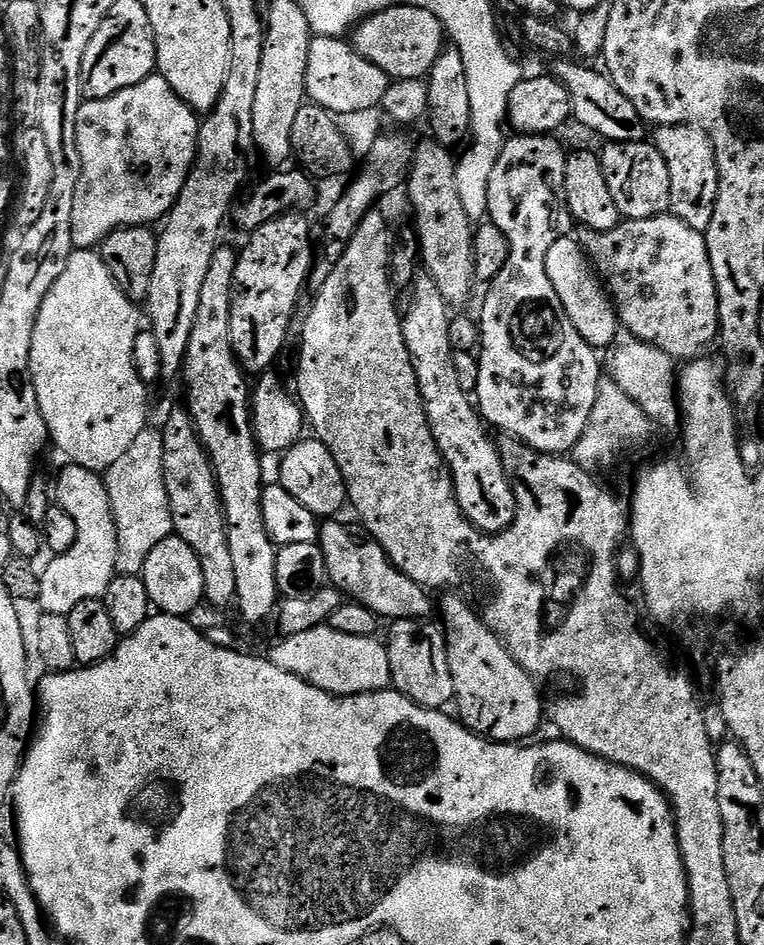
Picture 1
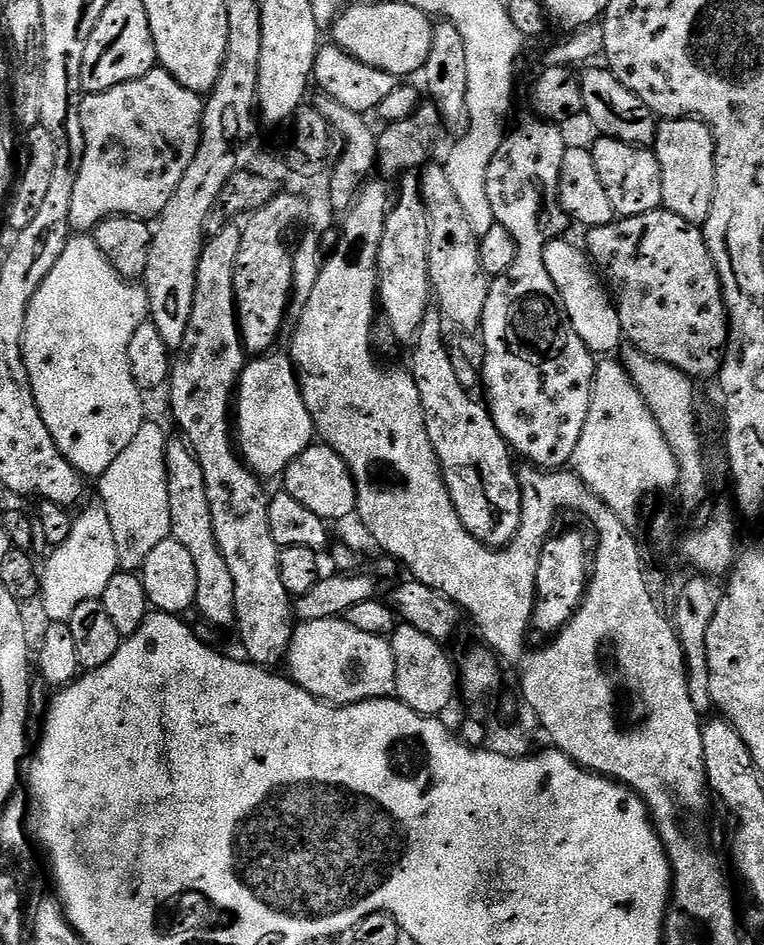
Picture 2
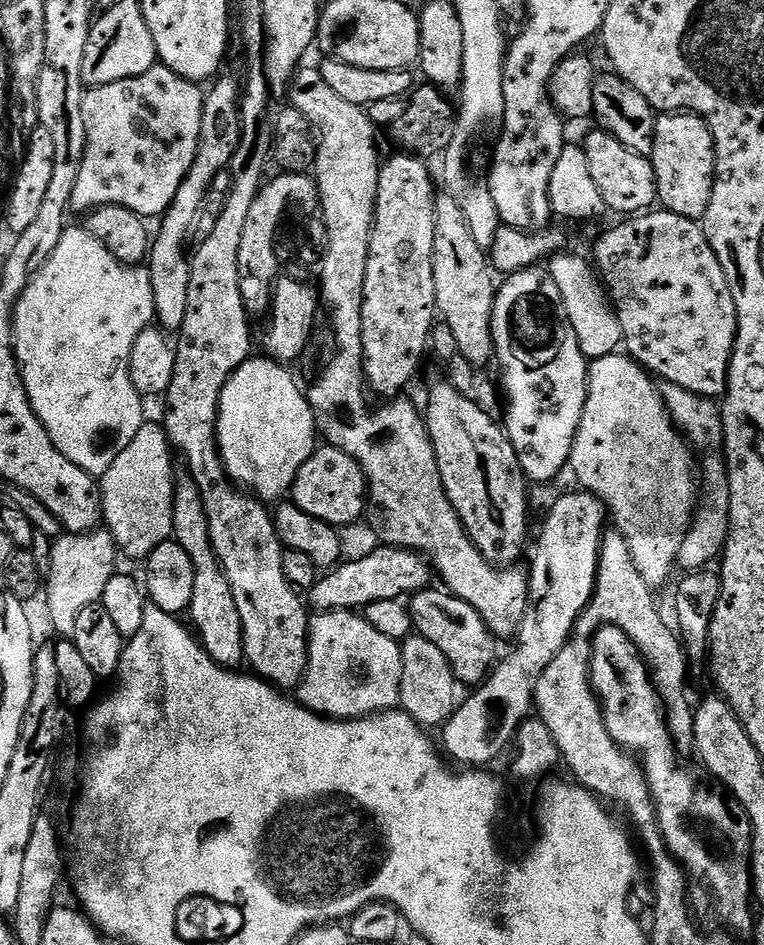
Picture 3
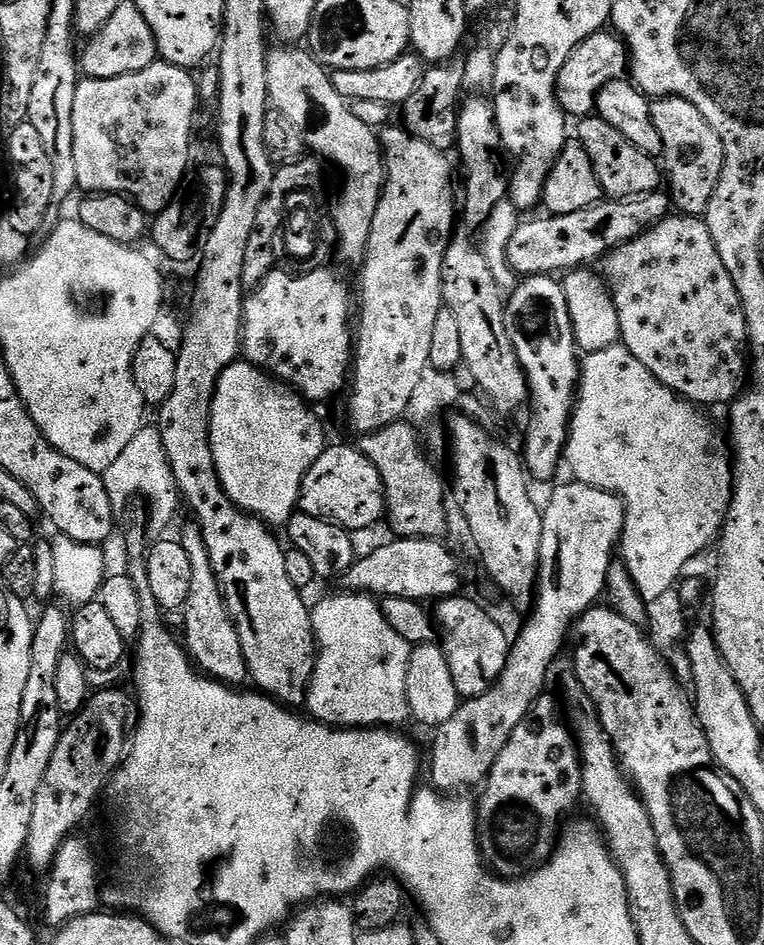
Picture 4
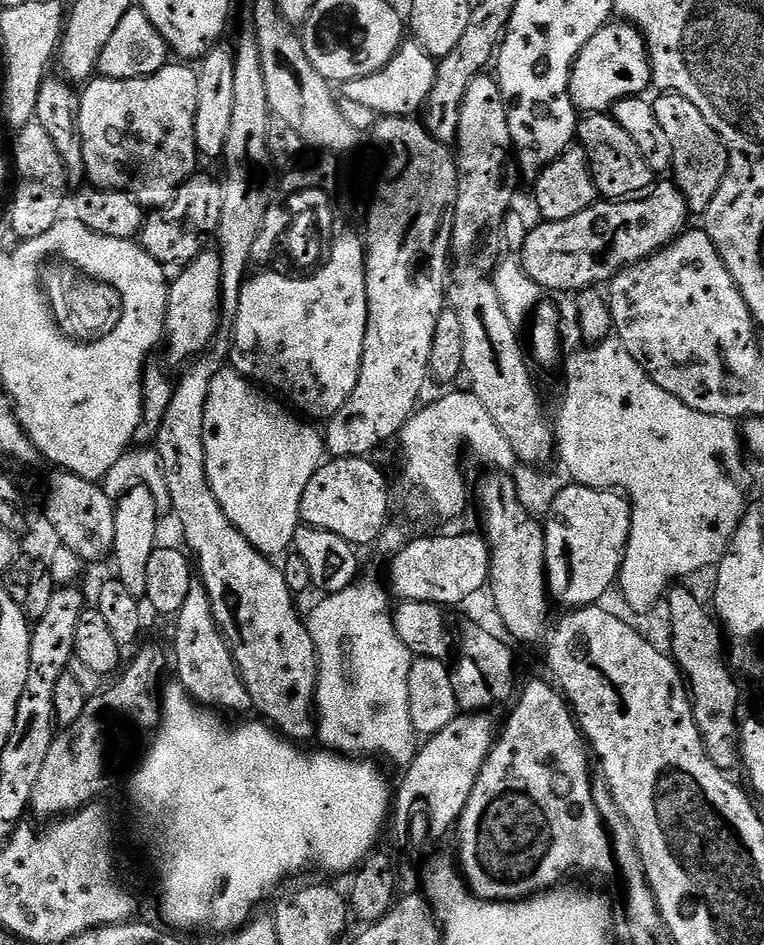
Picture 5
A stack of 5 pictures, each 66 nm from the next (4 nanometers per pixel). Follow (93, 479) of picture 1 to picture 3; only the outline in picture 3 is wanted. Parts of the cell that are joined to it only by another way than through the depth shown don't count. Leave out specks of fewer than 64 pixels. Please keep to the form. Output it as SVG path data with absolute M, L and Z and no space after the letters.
M93 530L79 534L64 534L55 541L52 561L46 564L46 596L48 592L48 616L64 638L71 637L74 622L86 606L100 603L106 582L117 571L118 551L112 535L107 530Z

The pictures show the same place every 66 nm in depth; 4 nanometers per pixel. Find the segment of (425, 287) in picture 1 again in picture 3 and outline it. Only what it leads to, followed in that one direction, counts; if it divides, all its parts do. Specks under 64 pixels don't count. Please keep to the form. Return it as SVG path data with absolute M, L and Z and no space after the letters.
M436 384L428 392L424 423L434 446L442 486L465 532L489 562L512 566L528 544L529 485L501 421L474 401L472 396L458 394L452 384Z

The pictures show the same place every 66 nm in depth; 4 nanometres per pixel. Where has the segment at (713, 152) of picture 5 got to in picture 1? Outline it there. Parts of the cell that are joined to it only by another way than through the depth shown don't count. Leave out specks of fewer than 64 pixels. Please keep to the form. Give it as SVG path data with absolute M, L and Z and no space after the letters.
M662 124L655 129L654 143L666 158L666 170L670 170L671 215L682 218L686 226L707 232L710 218L714 218L714 206L718 198L718 162L716 151L698 124Z

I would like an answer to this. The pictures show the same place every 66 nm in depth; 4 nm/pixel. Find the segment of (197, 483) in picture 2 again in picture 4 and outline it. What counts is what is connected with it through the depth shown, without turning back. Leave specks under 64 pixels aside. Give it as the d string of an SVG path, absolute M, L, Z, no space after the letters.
M194 522L184 524L180 529L179 544L182 550L186 550L186 558L190 558L190 594L186 594L186 602L182 609L184 615L182 643L185 652L188 653L188 659L203 675L223 685L247 685L250 677L246 656L242 654L242 642L228 613L214 568L210 566L209 551L206 550L200 527Z

